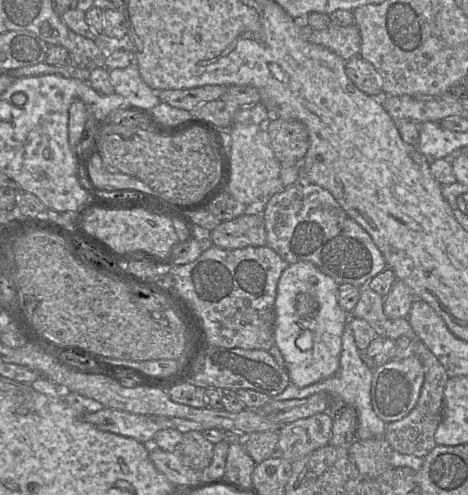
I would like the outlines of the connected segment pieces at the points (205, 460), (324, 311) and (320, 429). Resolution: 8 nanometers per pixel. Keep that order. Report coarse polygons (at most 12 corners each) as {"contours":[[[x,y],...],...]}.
{"contours":[[[202,432],[183,433],[175,453],[205,472],[214,444]],[[307,261],[280,276],[275,345],[290,382],[339,369],[350,320]],[[317,413],[279,430],[293,463],[329,443],[333,416]]]}

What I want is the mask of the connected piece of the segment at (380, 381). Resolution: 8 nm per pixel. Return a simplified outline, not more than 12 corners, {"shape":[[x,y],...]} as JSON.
{"shape":[[415,355],[373,370],[371,400],[385,423],[415,407],[424,370]]}

